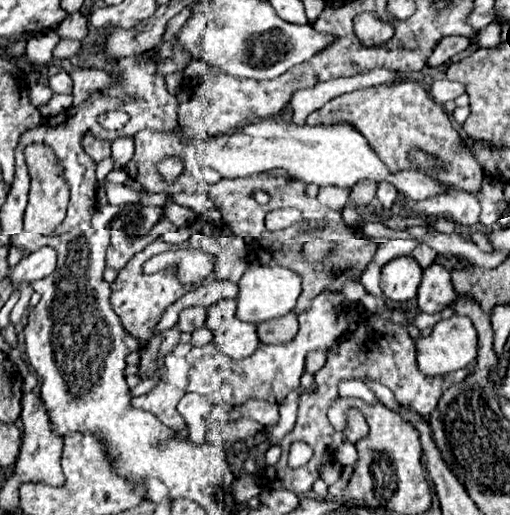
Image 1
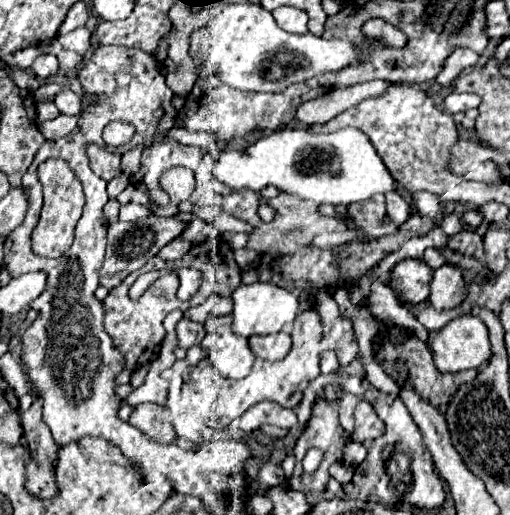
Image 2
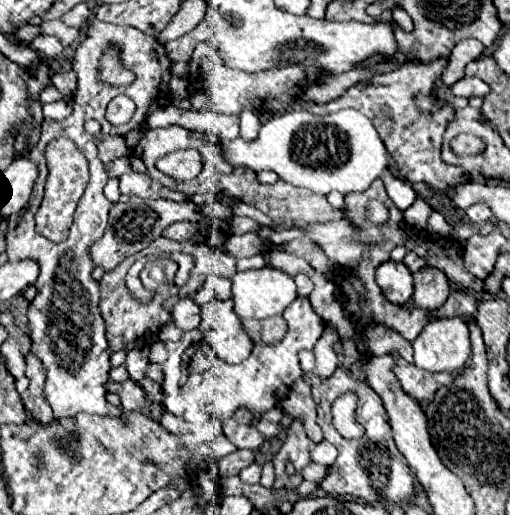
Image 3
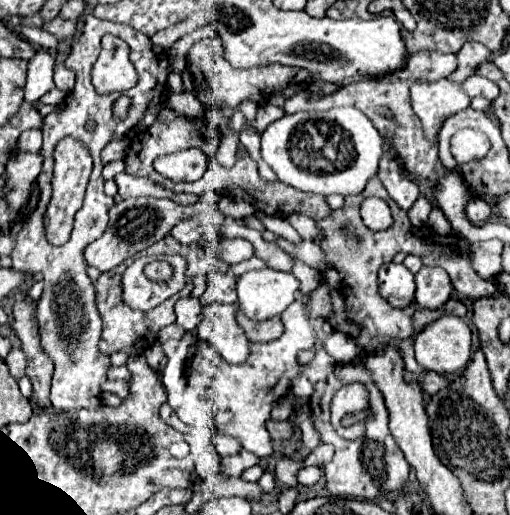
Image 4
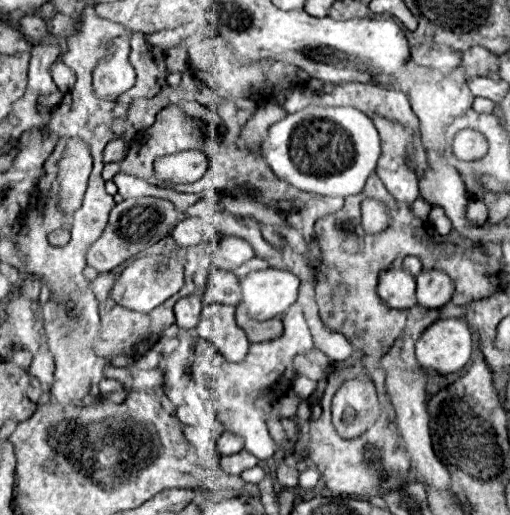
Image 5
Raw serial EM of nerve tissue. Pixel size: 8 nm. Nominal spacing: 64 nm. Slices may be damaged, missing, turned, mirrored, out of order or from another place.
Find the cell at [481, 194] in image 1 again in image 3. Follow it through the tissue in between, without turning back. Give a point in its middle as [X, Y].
[480, 253]

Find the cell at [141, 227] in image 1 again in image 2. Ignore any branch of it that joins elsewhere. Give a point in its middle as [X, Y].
[129, 245]

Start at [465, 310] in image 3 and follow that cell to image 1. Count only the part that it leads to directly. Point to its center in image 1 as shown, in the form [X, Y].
[493, 287]

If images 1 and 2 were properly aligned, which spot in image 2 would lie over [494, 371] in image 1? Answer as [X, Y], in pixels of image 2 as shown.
[506, 370]

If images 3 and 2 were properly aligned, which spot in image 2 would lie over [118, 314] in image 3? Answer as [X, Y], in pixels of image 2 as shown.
[120, 332]

